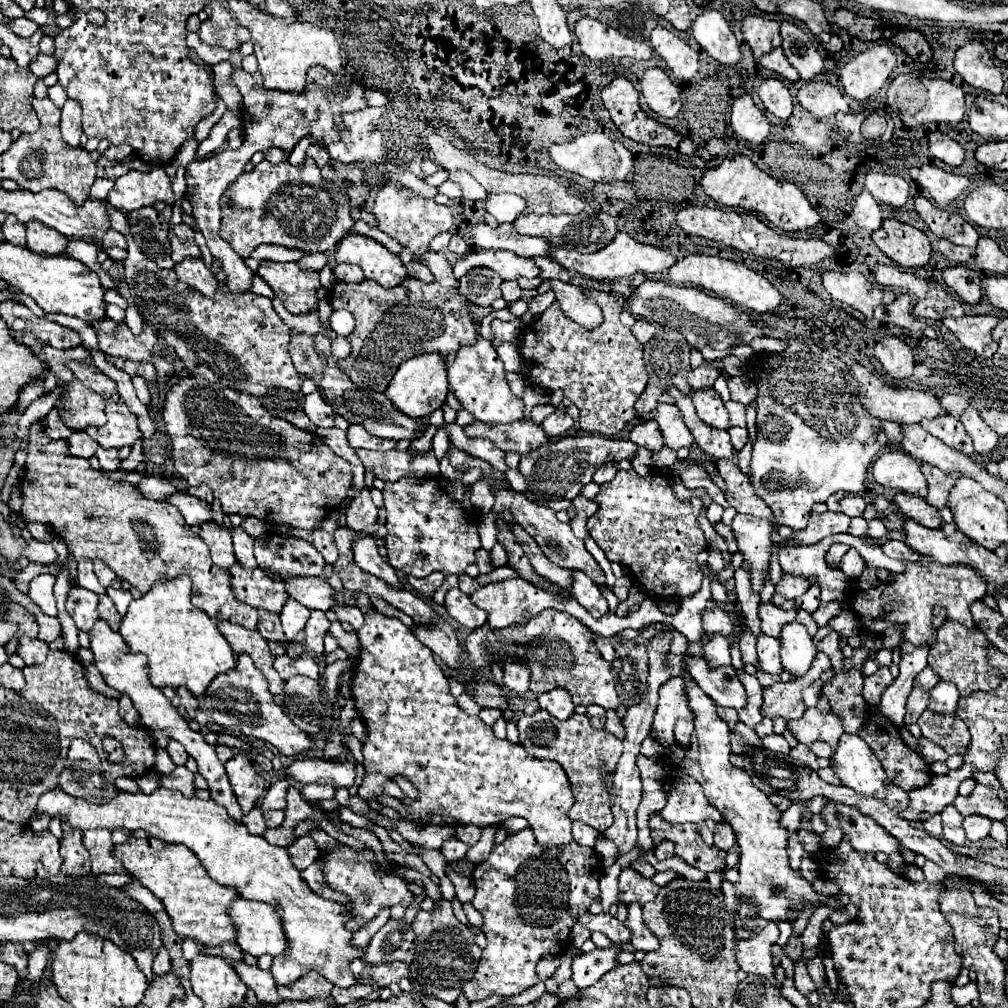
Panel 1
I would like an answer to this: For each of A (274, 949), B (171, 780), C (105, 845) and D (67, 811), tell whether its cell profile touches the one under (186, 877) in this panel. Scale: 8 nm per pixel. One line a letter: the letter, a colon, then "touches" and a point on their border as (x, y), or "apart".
A: touches (230, 918)
B: apart
C: touches (118, 858)
D: touches (199, 860)

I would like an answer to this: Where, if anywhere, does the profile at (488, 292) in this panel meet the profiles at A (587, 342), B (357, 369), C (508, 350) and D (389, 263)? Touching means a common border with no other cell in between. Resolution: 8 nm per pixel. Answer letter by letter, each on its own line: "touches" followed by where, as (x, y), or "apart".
A: apart
B: touches (470, 301)
C: apart
D: apart

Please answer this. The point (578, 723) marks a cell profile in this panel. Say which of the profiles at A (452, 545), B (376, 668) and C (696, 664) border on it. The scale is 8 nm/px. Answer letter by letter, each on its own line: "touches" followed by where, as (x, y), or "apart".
A: apart
B: touches (568, 781)
C: apart

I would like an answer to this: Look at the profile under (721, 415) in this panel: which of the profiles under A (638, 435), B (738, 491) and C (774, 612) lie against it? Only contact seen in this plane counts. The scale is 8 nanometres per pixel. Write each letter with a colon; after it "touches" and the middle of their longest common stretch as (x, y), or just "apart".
A: apart
B: apart
C: apart

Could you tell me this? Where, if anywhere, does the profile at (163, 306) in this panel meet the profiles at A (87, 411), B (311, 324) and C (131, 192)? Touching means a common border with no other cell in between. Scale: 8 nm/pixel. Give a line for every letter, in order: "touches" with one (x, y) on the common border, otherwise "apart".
A: apart
B: touches (280, 315)
C: touches (116, 207)

